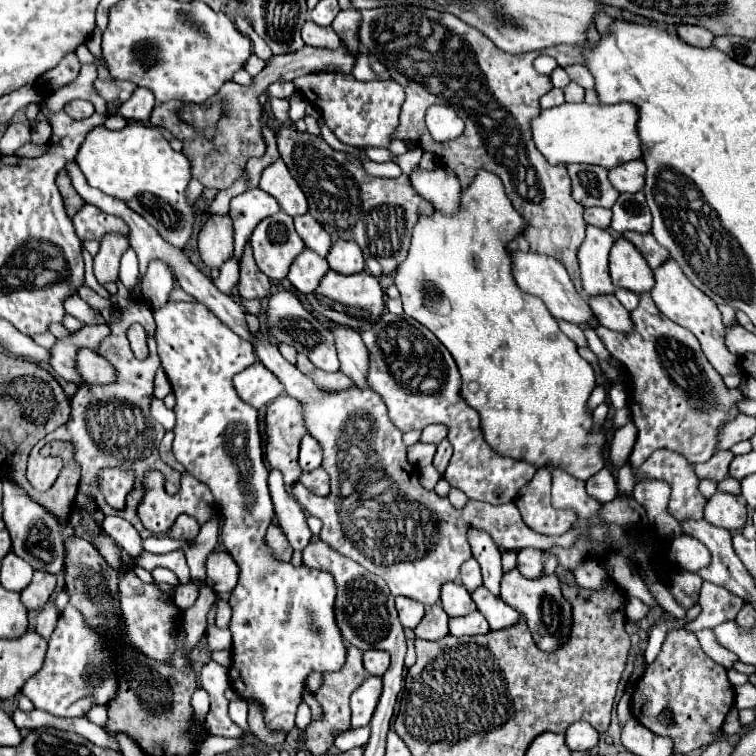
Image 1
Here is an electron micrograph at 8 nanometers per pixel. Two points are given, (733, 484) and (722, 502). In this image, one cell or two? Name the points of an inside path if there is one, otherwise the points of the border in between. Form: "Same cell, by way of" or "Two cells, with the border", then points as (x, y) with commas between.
Two cells, with the border (717, 491), (730, 493), (730, 495), (735, 495), (736, 497), (741, 498)

